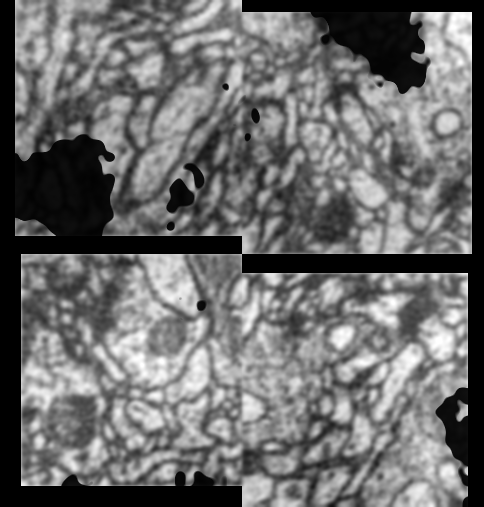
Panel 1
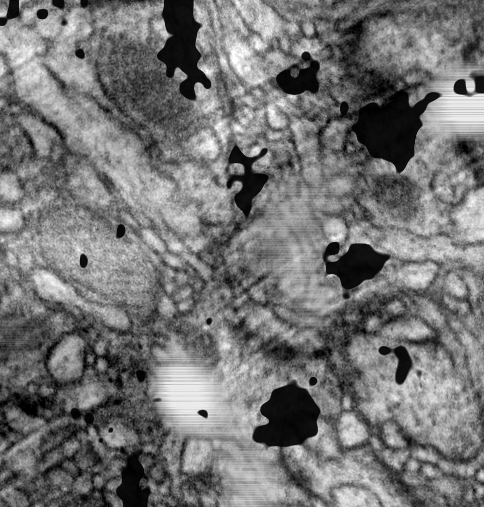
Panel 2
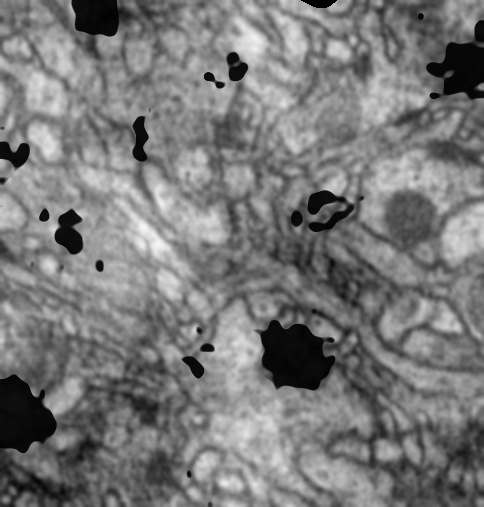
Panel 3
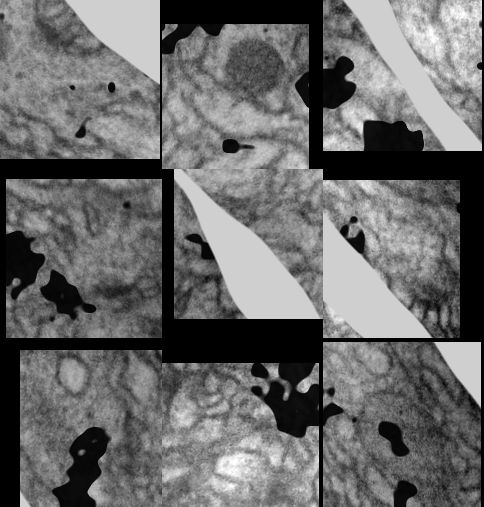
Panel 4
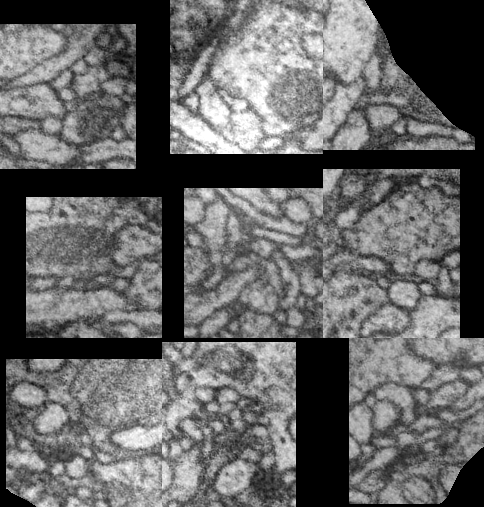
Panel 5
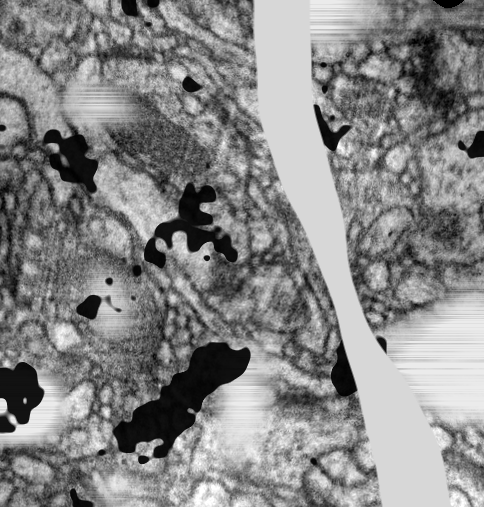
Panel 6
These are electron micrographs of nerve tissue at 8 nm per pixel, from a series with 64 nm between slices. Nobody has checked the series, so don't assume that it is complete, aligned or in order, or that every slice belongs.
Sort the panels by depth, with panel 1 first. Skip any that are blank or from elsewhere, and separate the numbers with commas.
1, 3, 4, 5, 2, 6

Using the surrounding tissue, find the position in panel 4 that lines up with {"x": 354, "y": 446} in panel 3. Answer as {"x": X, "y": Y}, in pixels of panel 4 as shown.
{"x": 137, "y": 104}

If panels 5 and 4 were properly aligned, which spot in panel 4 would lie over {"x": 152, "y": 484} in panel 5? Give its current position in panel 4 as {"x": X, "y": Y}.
{"x": 169, "y": 377}

